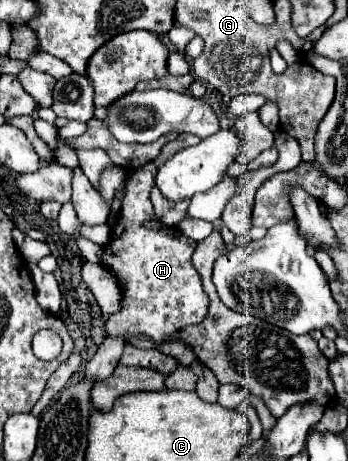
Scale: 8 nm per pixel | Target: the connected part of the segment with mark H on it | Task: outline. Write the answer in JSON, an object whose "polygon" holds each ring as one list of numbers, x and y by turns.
{"polygon":[[180,134,174,142,164,146,162,154,154,162,130,174,126,196,122,198,120,218,104,252,104,264,118,280,126,282,126,294,122,294,122,310,116,314,102,314,102,318,106,318,104,330,108,336,122,334,126,340,130,340,136,334,144,334,158,344,164,342,170,332,178,332,190,324,200,324,208,314,208,298,202,290,198,272,194,266,190,266,196,242,184,234,170,236,170,228,148,230,142,226,146,220,154,220,154,208,150,202,154,170,158,170,160,162,174,156,176,150,194,146,198,142,200,138,194,134]]}

